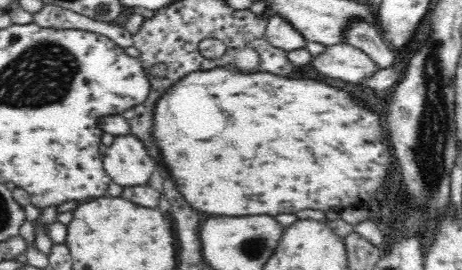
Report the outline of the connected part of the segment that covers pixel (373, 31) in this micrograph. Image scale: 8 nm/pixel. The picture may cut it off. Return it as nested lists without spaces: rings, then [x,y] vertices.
[[[355,19],[346,29],[344,42],[365,53],[380,69],[395,65],[396,51],[388,47],[377,27],[367,24],[364,19]]]

